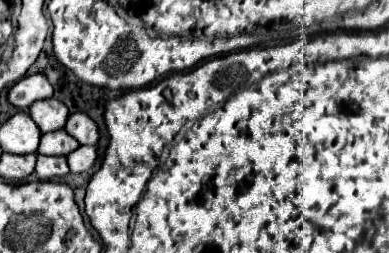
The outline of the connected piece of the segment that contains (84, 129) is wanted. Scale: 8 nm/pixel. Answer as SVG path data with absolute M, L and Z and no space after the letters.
M76 112L76 114L70 114L64 130L74 136L80 144L88 144L88 146L96 146L98 140L100 140L100 132L98 132L98 126L96 122L82 114L82 112Z

